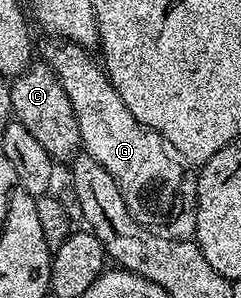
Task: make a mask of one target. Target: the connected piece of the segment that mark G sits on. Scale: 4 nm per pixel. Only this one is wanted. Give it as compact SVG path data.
M52 41L42 55L43 60L51 67L62 81L62 89L66 89L66 97L70 97L70 105L74 109L74 117L78 121L78 133L80 134L80 146L114 181L118 181L118 189L122 193L122 201L126 201L126 209L134 217L134 221L141 223L148 231L154 231L158 235L165 235L168 239L191 240L196 234L196 196L180 195L184 187L185 164L170 150L164 138L143 127L126 109L122 97L114 89L114 85L108 80L108 72L99 62L96 63L89 56L85 48L75 43Z

